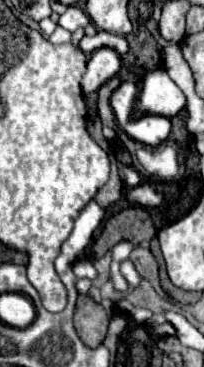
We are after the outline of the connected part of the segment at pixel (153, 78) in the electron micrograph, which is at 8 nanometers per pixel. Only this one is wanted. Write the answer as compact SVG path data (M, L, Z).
M155 69L143 79L143 87L139 91L133 117L145 115L145 113L173 117L185 107L185 103L187 101L183 91L175 85L175 81L167 75L167 71Z

